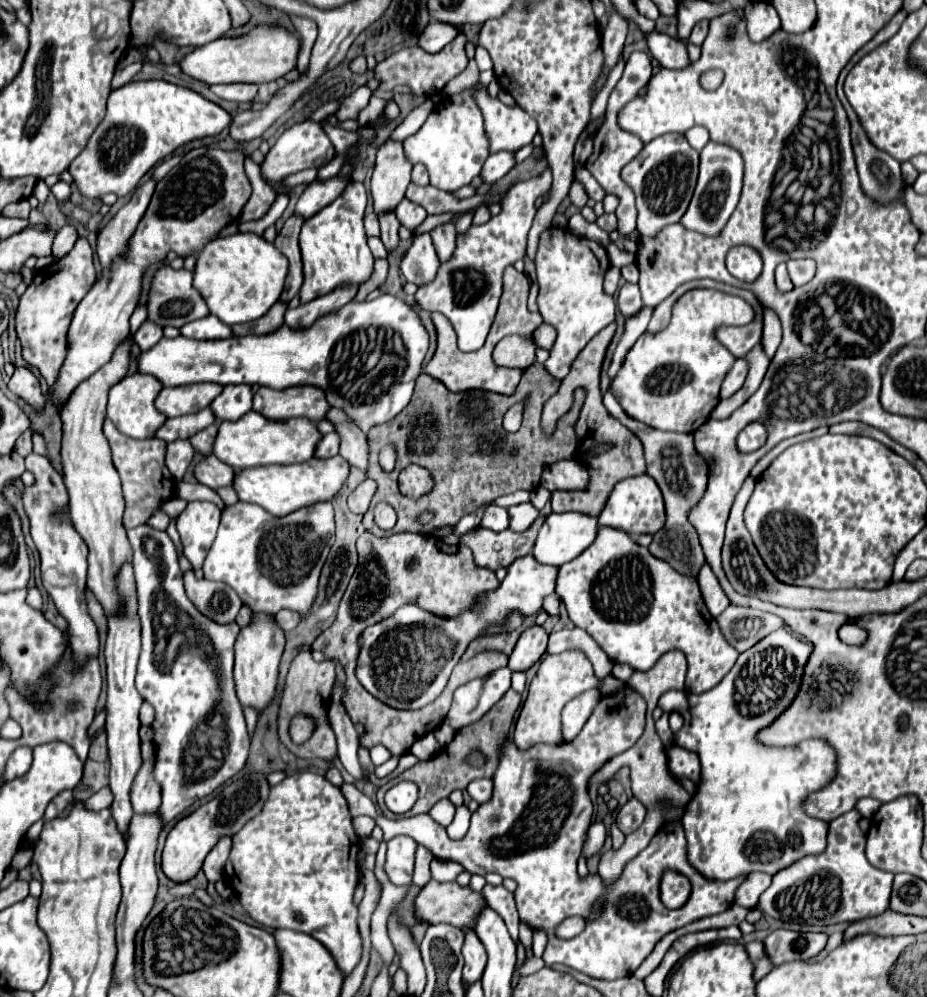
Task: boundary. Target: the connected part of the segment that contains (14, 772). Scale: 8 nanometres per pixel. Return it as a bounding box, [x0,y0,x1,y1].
[5,746,31,780]

